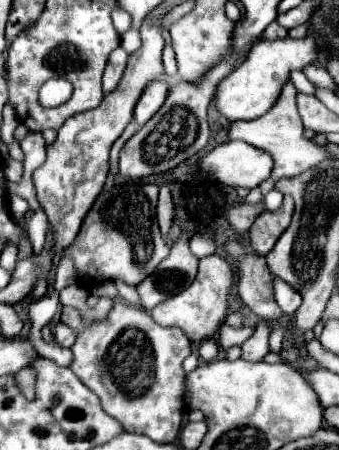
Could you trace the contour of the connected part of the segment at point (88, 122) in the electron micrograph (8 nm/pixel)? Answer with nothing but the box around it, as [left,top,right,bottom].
[33,18,163,254]

